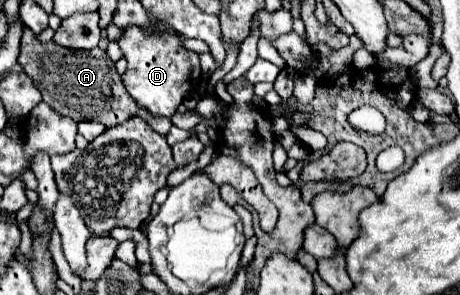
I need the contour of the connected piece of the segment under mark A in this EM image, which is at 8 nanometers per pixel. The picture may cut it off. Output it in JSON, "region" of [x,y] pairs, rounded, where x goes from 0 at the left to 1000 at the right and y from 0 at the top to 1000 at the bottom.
{"region":[[[52,92],[48,132],[43,132],[43,193],[39,207],[48,214],[52,241],[70,261],[78,295],[91,315],[91,336],[130,390],[143,390],[161,410],[213,410],[226,431],[252,431],[287,397],[309,397],[313,410],[326,417],[326,431],[343,444],[367,447],[374,417],[367,400],[348,390],[330,390],[326,376],[300,363],[300,349],[287,336],[287,322],[274,308],[265,261],[257,254],[248,207],[222,173],[217,159],[200,173],[161,173],[143,166],[135,180],[135,159],[126,153],[126,180],[104,180],[113,173],[113,153],[83,146],[78,119],[70,98]]]}

